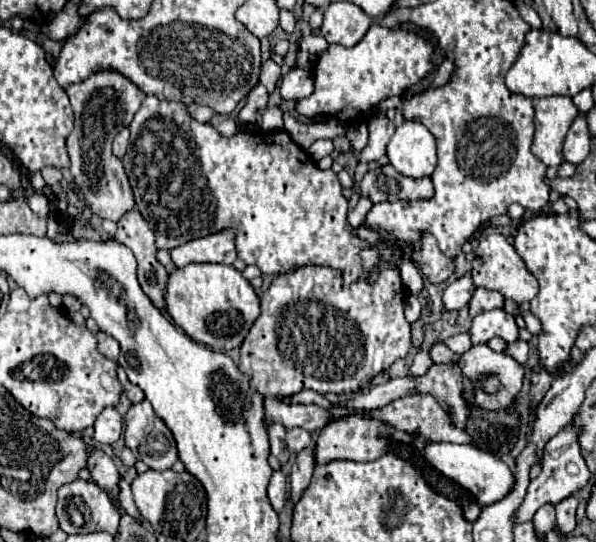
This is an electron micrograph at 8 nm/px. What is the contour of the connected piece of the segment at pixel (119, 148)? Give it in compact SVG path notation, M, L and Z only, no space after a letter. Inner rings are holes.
M124 128L124 130L116 136L116 140L114 140L114 156L116 156L118 160L122 160L124 154L126 154L128 138L130 138L130 132L128 132L128 128Z

